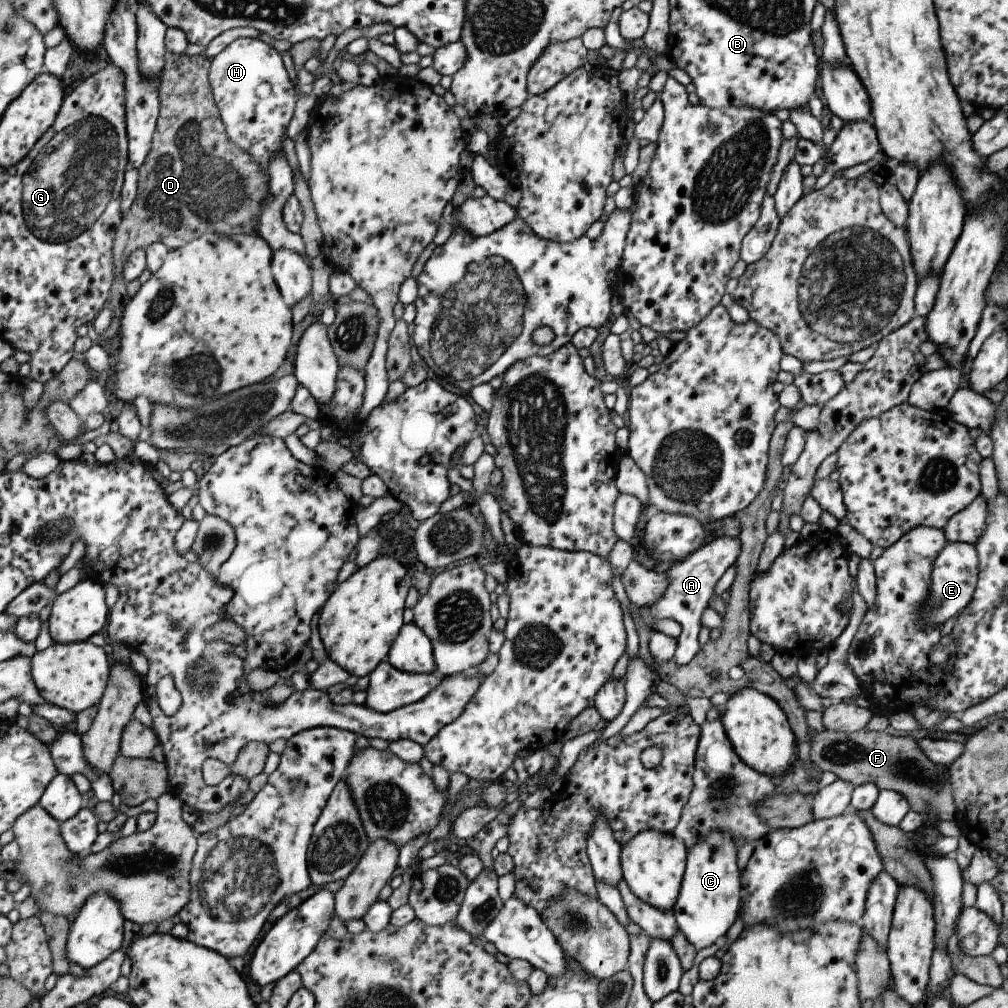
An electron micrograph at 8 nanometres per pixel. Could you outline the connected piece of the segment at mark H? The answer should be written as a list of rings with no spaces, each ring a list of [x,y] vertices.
[[[249,37],[237,39],[211,60],[209,80],[211,92],[226,128],[227,138],[256,159],[267,174],[267,165],[273,154],[279,151],[284,153],[281,142],[287,132],[298,98],[294,93],[295,86],[290,81],[281,53],[259,39]]]

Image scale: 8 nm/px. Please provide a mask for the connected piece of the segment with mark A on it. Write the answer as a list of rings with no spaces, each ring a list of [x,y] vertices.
[[[717,537],[709,544],[700,547],[689,558],[680,561],[665,573],[668,587],[656,603],[640,608],[640,620],[646,628],[652,629],[654,622],[672,619],[680,623],[682,634],[678,637],[677,648],[673,657],[674,663],[686,665],[700,651],[699,632],[702,628],[701,619],[704,610],[709,606],[710,598],[715,591],[717,582],[726,573],[728,568],[737,562],[741,554],[739,538]]]

